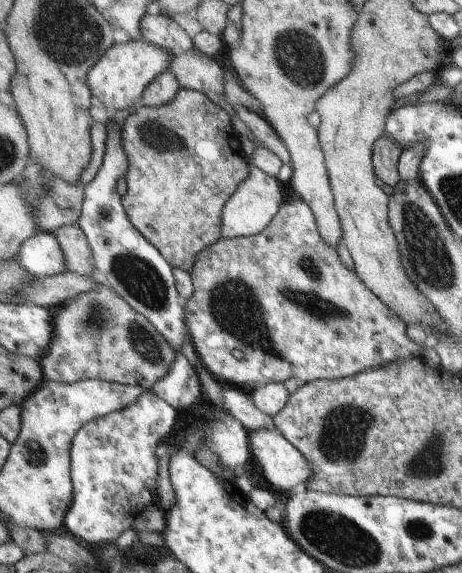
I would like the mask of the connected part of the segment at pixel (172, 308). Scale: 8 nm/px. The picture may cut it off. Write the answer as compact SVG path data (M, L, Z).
M107 121L108 151L104 165L94 180L85 187L85 207L78 225L92 246L92 257L98 281L105 283L161 333L171 348L181 352L182 342L189 335L185 322L185 306L179 302L172 266L136 228L127 216L116 192L116 183L127 175L129 159L123 146L123 127Z

